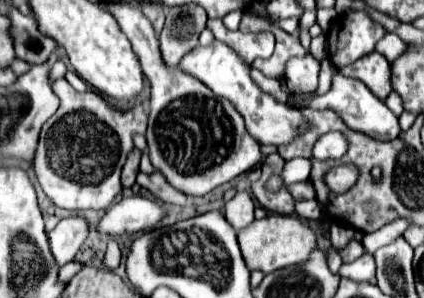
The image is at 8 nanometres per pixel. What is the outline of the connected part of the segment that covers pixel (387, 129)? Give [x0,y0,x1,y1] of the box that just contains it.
[303,71,401,141]

